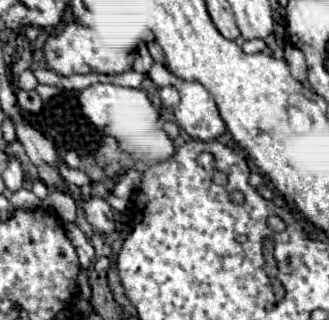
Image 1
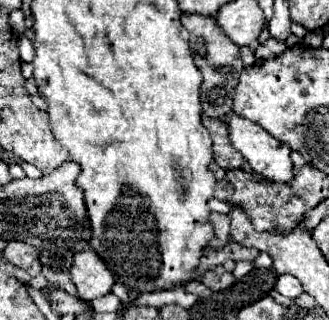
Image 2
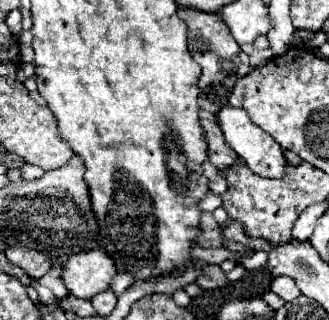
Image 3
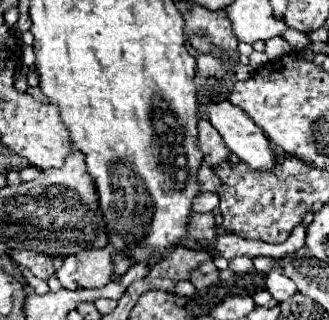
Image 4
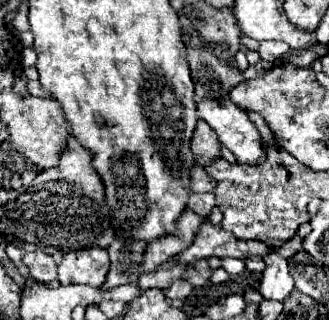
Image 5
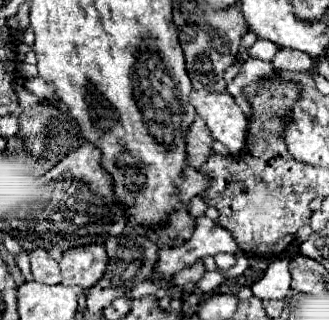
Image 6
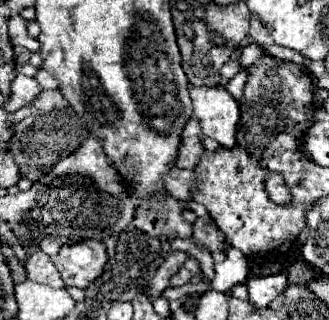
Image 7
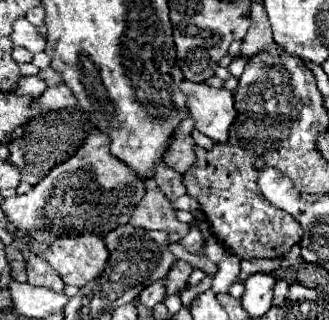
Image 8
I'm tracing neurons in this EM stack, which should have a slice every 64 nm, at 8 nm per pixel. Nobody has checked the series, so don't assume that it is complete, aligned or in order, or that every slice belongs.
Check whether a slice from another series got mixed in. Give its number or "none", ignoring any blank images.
1

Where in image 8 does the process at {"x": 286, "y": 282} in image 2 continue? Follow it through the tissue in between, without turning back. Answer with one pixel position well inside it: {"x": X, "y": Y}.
{"x": 259, "y": 287}

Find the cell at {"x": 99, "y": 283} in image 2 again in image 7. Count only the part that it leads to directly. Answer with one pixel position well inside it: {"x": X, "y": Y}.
{"x": 80, "y": 263}

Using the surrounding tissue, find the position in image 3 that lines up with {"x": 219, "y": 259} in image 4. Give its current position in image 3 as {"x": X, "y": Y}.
{"x": 219, "y": 259}

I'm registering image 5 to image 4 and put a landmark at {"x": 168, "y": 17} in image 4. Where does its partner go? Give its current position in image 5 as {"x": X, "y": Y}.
{"x": 168, "y": 17}

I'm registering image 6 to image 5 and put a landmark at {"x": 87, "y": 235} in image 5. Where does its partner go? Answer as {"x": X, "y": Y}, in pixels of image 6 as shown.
{"x": 87, "y": 235}

